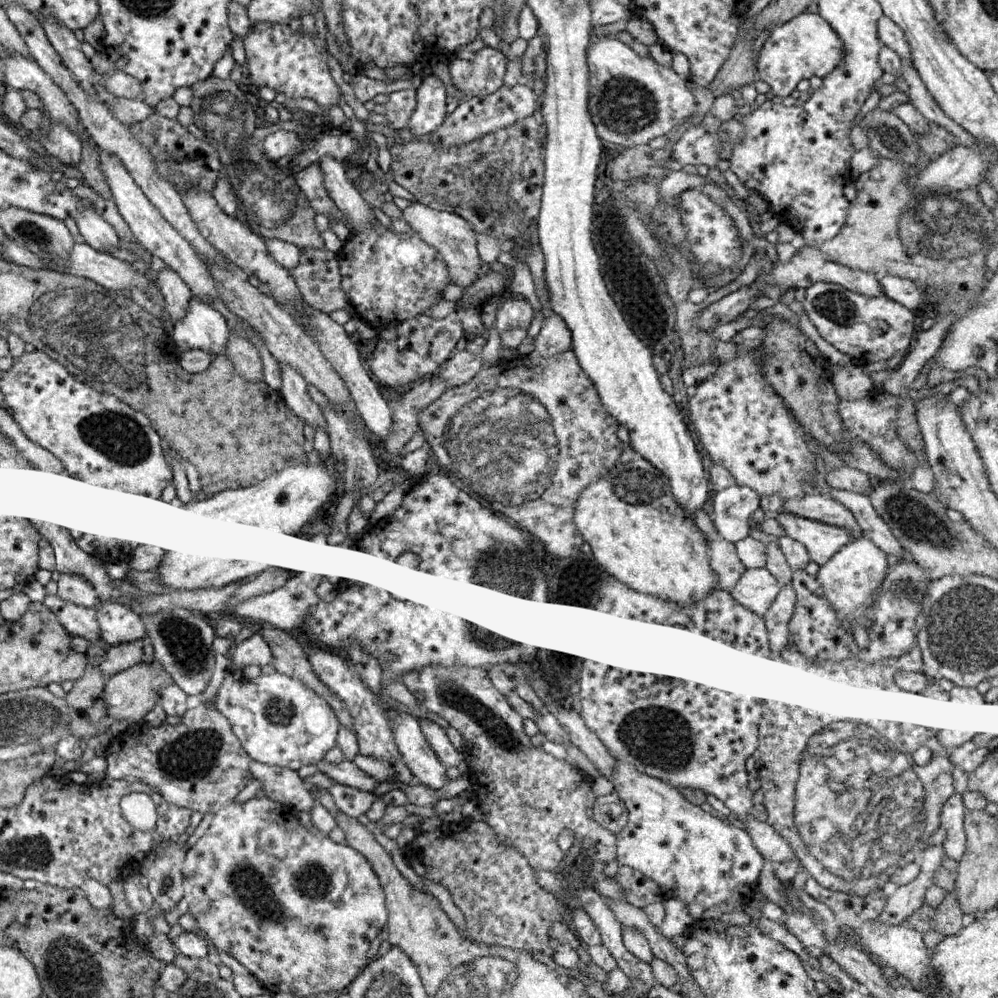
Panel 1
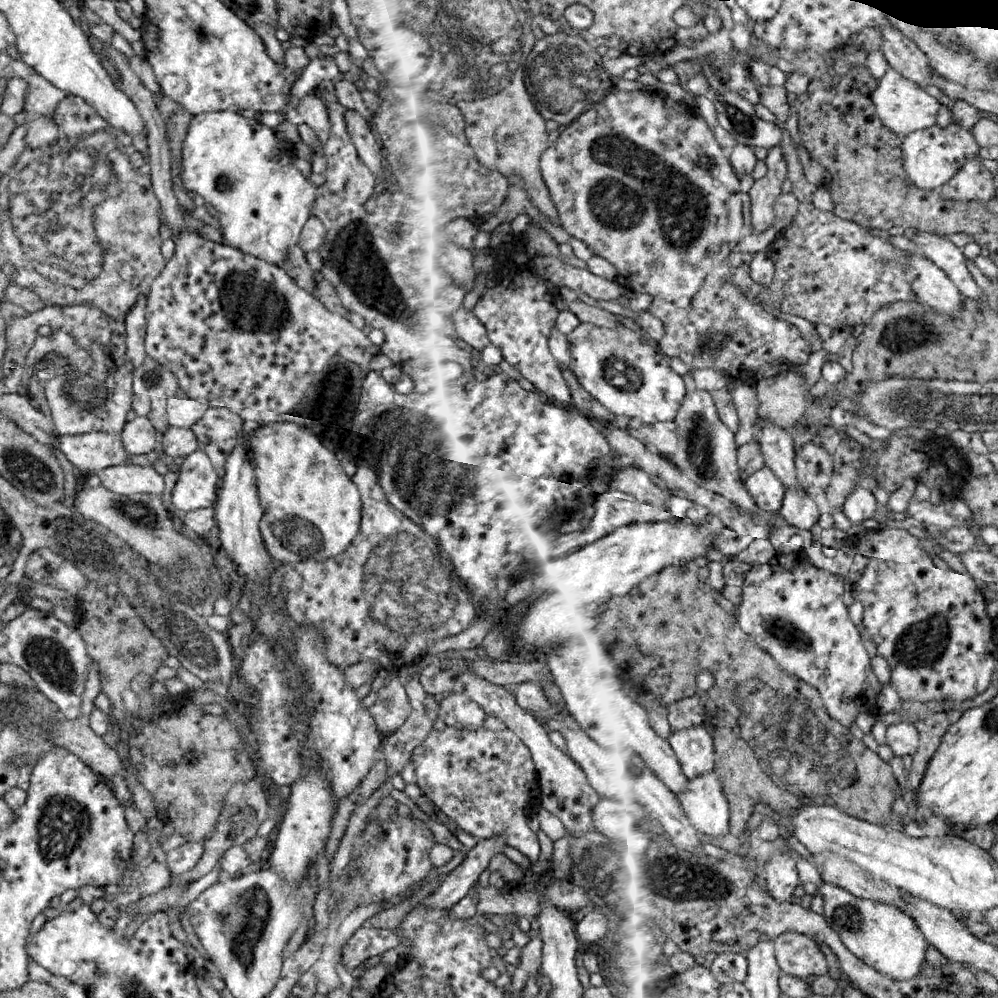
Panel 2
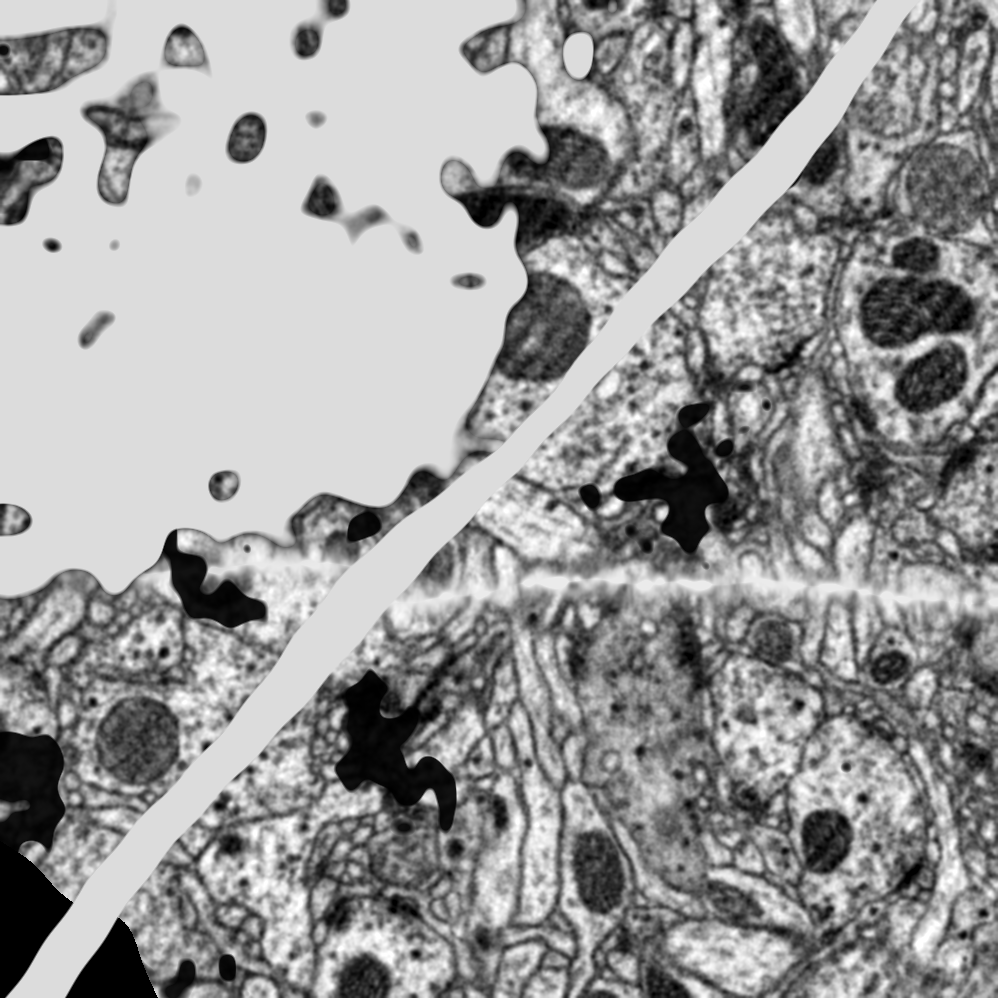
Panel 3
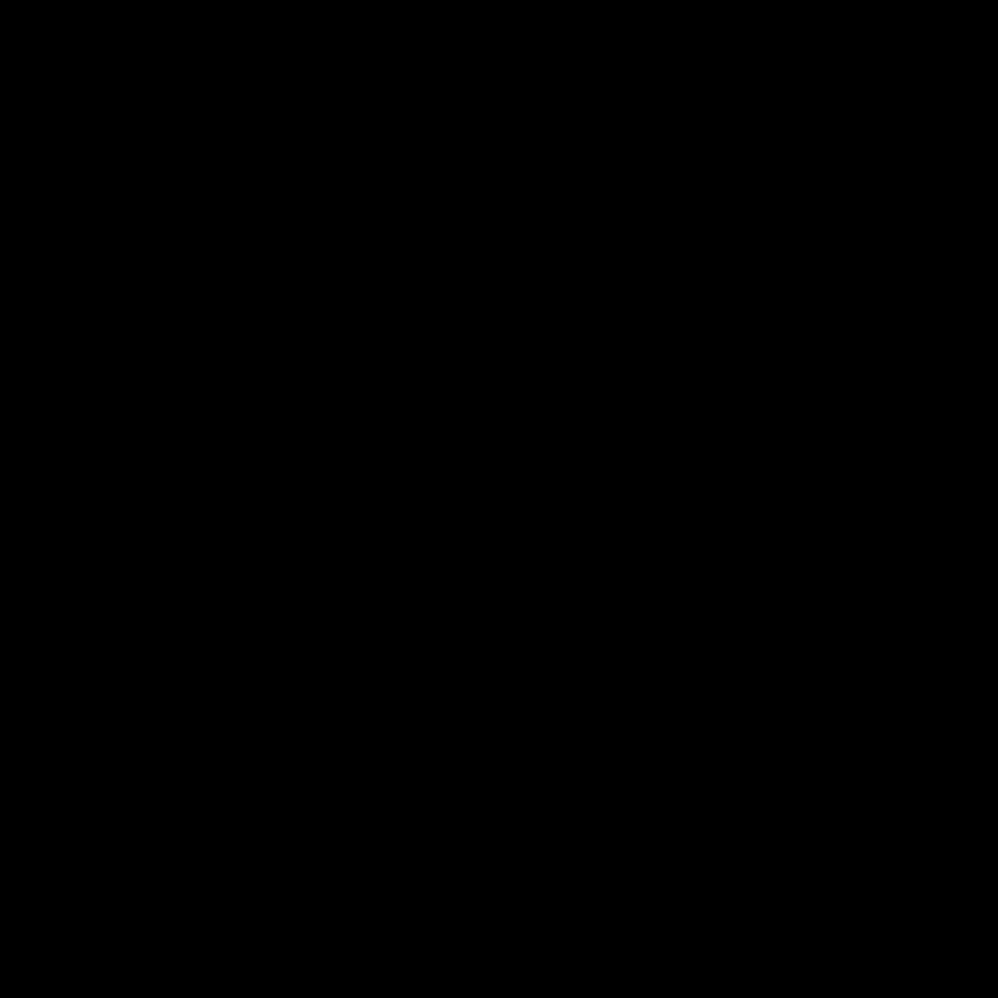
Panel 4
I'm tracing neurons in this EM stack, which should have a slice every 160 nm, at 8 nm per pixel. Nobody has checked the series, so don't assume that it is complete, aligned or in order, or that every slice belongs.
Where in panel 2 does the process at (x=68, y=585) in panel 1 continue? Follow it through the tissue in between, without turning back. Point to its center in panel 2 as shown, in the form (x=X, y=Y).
(x=797, y=508)

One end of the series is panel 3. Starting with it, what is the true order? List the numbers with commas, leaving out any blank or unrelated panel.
3, 2, 1

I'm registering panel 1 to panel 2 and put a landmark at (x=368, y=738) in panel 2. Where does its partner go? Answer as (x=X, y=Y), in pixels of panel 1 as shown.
(x=523, y=294)

